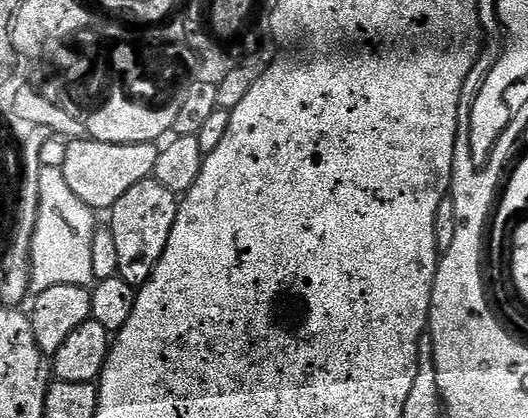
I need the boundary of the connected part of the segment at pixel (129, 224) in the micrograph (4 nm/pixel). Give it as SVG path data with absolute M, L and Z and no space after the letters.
M154 177L135 184L135 188L131 188L123 196L119 196L119 200L107 214L107 218L109 218L107 225L111 236L115 236L115 249L119 256L118 278L127 280L127 284L139 288L149 279L151 272L155 272L155 264L159 264L159 256L163 256L163 248L167 248L167 236L171 236L178 205L178 195L163 188L163 184L159 184Z

